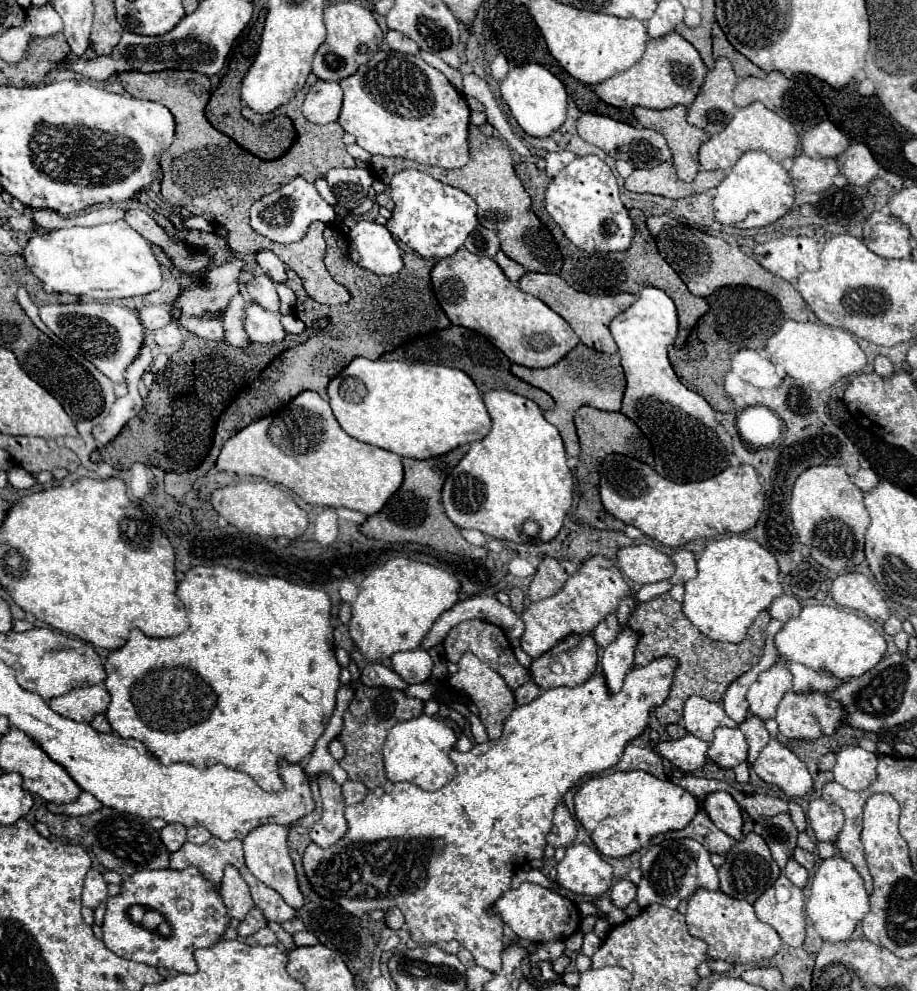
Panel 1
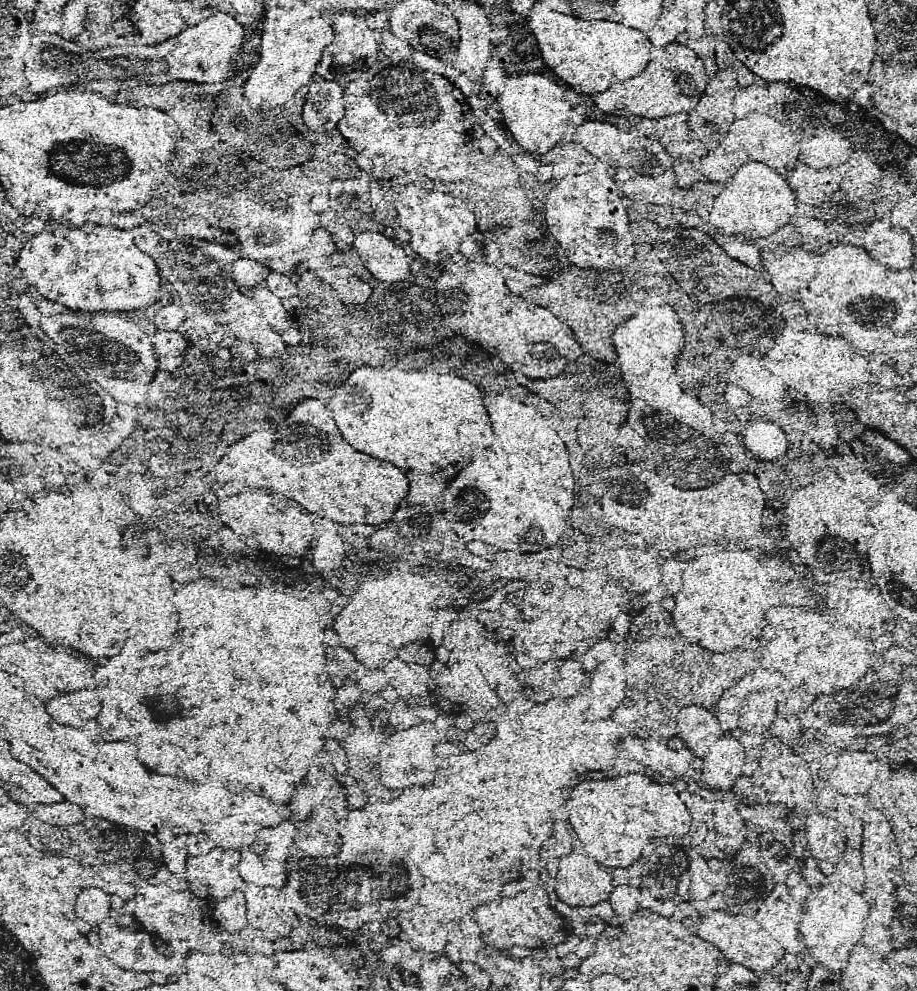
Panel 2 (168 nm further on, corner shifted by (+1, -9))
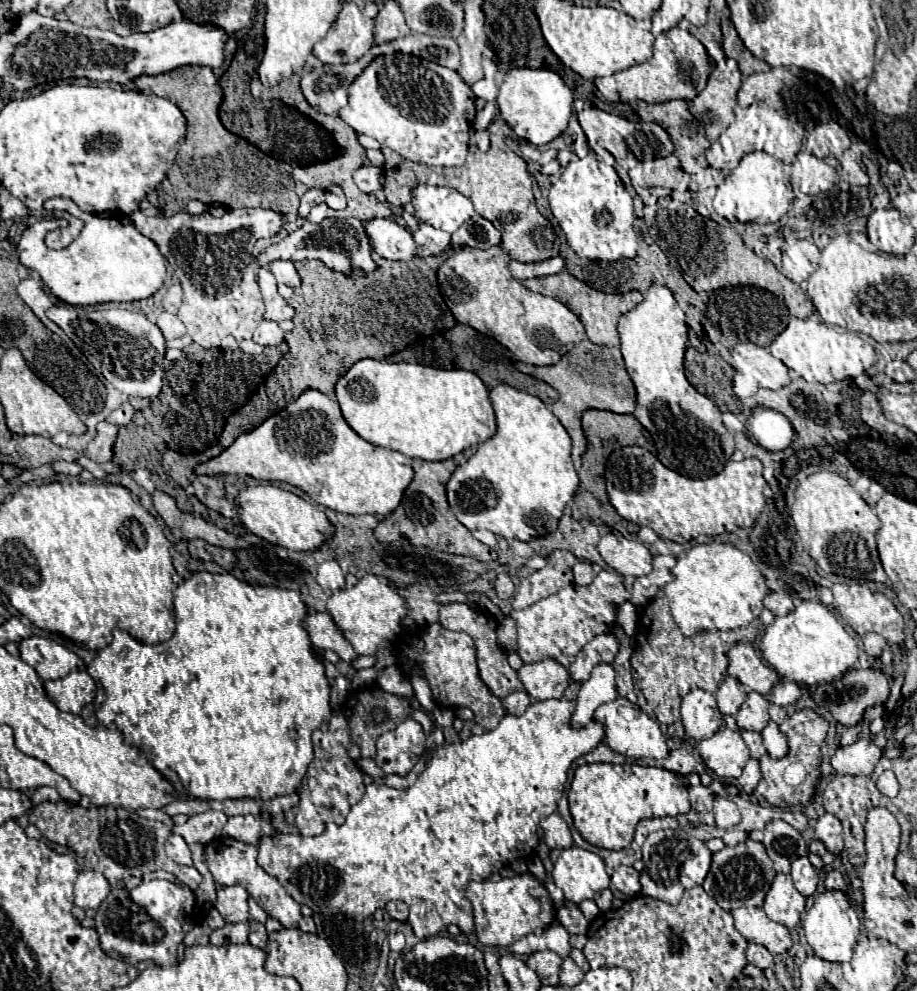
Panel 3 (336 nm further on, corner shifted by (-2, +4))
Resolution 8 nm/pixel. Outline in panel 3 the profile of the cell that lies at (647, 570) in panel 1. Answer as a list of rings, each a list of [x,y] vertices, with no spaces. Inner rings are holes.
[[[608,532],[598,542],[602,560],[622,576],[646,576],[652,570],[650,550],[634,540],[626,540],[620,532]]]

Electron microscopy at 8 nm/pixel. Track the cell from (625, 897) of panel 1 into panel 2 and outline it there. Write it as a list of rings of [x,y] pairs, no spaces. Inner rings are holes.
[[[615,885],[611,891],[611,903],[613,903],[617,915],[629,919],[641,903],[641,893],[633,885]]]

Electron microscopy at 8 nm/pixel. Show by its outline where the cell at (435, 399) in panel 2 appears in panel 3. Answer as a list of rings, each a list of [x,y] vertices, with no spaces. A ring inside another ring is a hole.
[[[360,360],[336,384],[340,410],[348,426],[366,442],[382,448],[402,452],[408,458],[420,460],[448,460],[462,450],[480,444],[494,436],[496,418],[488,398],[488,388],[482,380],[468,370],[440,370],[422,364],[386,362],[386,360]]]

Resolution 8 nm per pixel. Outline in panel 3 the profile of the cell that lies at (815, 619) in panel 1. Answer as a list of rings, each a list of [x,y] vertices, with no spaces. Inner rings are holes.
[[[801,600],[788,616],[776,616],[776,620],[764,630],[758,648],[762,658],[784,680],[808,686],[832,682],[858,660],[858,646],[836,616],[824,604],[805,600]]]

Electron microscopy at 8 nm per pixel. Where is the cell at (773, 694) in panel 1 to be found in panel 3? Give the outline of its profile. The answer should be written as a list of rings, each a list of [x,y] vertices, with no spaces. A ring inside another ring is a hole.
[[[750,692],[746,702],[740,706],[736,714],[736,724],[740,730],[750,730],[750,732],[762,732],[764,726],[768,724],[768,702],[758,694]]]

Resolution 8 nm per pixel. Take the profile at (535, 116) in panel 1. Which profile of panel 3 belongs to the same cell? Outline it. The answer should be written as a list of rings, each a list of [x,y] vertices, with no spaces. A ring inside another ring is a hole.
[[[514,68],[506,74],[496,102],[504,122],[514,130],[518,138],[528,140],[534,146],[544,146],[568,128],[574,96],[566,86],[566,82],[552,70]]]

